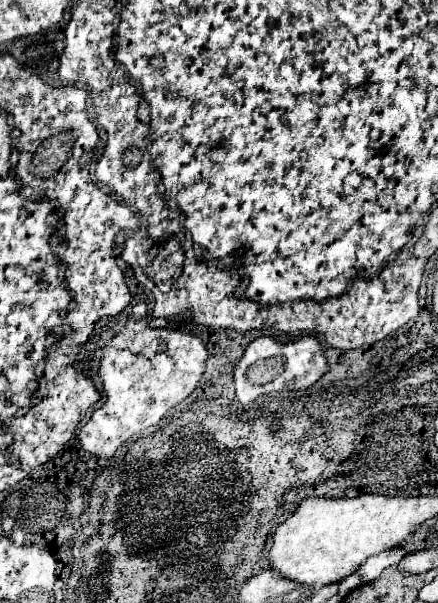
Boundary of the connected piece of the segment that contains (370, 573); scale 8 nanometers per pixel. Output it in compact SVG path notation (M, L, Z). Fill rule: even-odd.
M400 548L384 550L384 552L380 552L380 554L370 556L364 564L358 566L358 570L356 570L354 574L358 574L358 576L362 578L362 582L368 584L368 582L376 580L376 578L382 574L382 570L386 570L388 566L398 564L398 560L402 560L404 556L406 556L406 550L400 550Z

